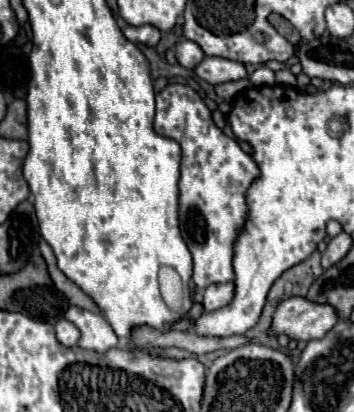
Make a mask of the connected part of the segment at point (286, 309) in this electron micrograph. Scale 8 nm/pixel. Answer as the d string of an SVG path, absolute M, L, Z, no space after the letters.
M304 297L286 299L276 307L268 333L270 335L288 335L294 341L312 341L312 339L322 339L322 335L326 335L326 331L330 331L330 327L334 327L336 321L338 321L338 315L334 315L330 307L322 307L320 303L306 303Z

